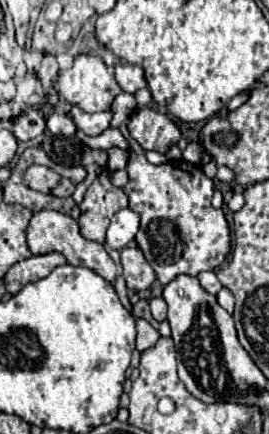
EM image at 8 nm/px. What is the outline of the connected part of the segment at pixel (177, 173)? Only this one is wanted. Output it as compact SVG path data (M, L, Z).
M109 127L96 137L88 137L78 129L76 137L92 149L119 147L128 151L126 171L130 179L124 187L124 193L132 201L130 209L140 215L140 231L136 235L136 243L144 251L144 257L156 271L162 285L170 283L180 273L198 275L202 271L214 271L222 265L230 253L230 227L224 211L210 205L214 195L214 181L204 175L202 167L192 165L184 159L152 165L144 153L130 149L128 141L118 128Z

